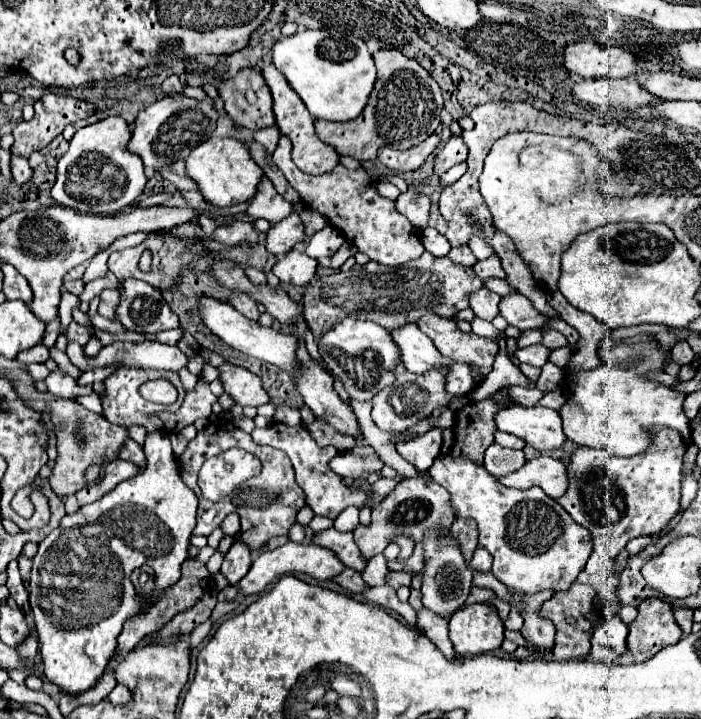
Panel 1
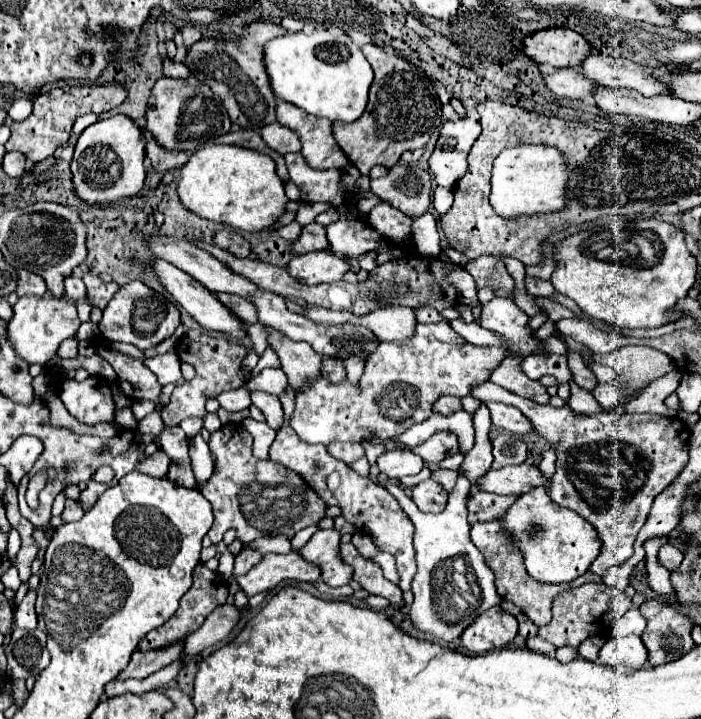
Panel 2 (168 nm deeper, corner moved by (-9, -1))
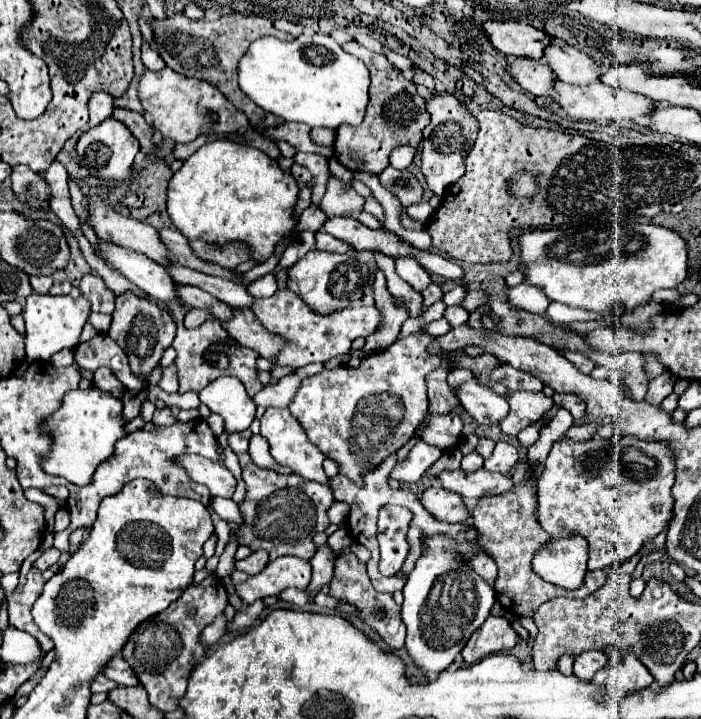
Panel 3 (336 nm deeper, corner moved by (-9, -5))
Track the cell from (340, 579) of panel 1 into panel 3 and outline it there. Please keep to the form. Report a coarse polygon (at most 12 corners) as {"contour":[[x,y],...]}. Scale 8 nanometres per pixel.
{"contour":[[327,545],[309,563],[313,579],[307,585],[309,601],[331,581],[335,559]]}

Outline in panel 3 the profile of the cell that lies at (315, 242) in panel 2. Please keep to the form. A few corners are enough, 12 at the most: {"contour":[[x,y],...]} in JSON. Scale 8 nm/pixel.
{"contour":[[317,231],[317,249],[347,253],[351,245]]}

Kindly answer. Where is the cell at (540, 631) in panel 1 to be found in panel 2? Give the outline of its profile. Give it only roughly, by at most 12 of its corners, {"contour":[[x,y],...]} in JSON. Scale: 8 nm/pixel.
{"contour":[[501,521],[475,523],[471,539],[495,573],[501,599],[537,627],[551,621],[553,599],[591,581],[537,583],[503,535]]}

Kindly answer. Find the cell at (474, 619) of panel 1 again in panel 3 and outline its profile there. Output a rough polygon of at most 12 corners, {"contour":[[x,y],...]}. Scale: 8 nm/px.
{"contour":[[491,615],[471,635],[461,655],[477,663],[515,647],[509,619]]}

